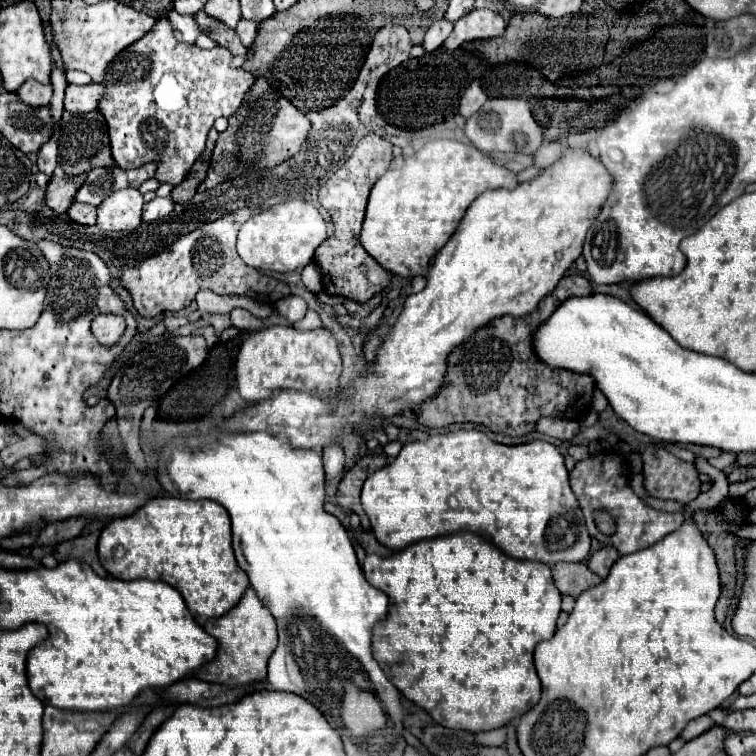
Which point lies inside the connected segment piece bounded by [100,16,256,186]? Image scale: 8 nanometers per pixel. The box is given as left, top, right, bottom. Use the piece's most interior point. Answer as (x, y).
(162, 96)

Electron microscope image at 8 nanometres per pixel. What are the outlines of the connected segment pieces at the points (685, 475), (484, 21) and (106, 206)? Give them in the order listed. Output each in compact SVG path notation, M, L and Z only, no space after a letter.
M654 444L644 448L642 462L644 486L652 496L688 504L700 494L702 484L694 464L676 458L668 450Z
M474 8L470 14L462 16L456 24L452 34L446 38L444 46L448 50L456 50L460 44L470 40L484 40L484 38L496 38L504 32L506 22L504 18L490 10L490 8Z
M138 188L116 190L98 206L98 226L104 232L130 232L142 222L142 206Z

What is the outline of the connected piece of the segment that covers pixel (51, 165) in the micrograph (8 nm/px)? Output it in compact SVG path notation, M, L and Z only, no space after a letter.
M52 136L42 148L40 148L40 152L38 152L38 168L40 168L40 172L44 172L48 178L52 176L52 172L54 172L54 168L58 166L58 162L56 162L56 138Z

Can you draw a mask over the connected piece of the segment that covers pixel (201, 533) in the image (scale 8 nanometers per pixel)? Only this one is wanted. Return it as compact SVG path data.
M174 496L152 498L132 516L112 520L104 526L98 542L98 556L102 566L120 580L148 578L174 586L184 596L188 610L200 626L204 626L210 618L218 618L232 610L248 588L248 576L238 566L232 552L230 516L214 500L184 500Z

